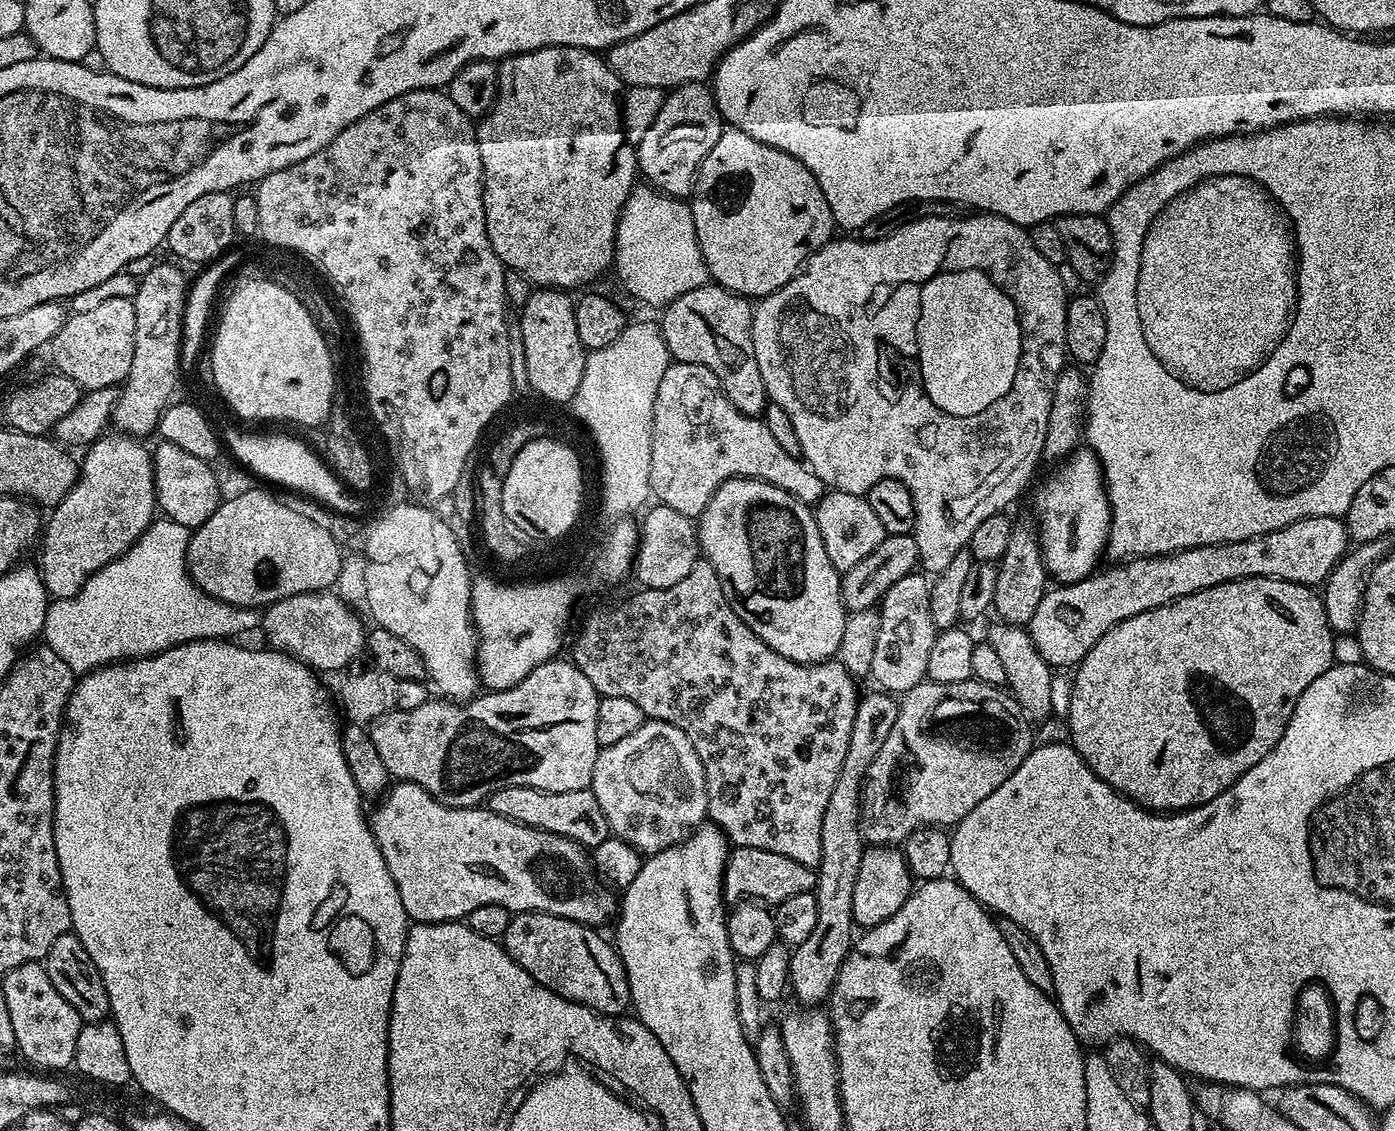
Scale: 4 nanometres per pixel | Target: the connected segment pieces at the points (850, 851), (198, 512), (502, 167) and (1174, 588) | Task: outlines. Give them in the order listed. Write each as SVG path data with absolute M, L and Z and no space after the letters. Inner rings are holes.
M883 690L864 692L856 707L854 730L850 730L850 746L846 750L846 758L842 762L842 770L838 770L838 778L834 782L834 790L830 790L830 802L826 802L826 814L822 814L822 858L816 873L816 901L818 902L818 919L806 942L795 945L791 949L790 962L791 995L796 995L804 1006L820 1006L831 997L832 988L838 978L838 970L854 947L854 925L852 922L852 907L854 906L854 881L858 878L858 866L862 866L862 854L866 841L862 831L862 805L864 803L864 780L868 777L874 758L878 758L878 750L890 738L890 730L894 730L894 722L898 722L900 700L893 693Z
M160 442L151 455L154 470L153 486L156 487L159 511L167 519L178 522L189 530L202 526L202 522L206 522L206 518L214 514L222 499L220 484L212 473L213 465L202 458L194 458L194 454L182 450L182 446L174 446L167 442Z
M566 46L539 48L533 52L519 52L516 56L505 56L499 61L496 70L496 103L492 105L491 112L475 125L475 130L484 175L486 234L490 238L494 254L498 254L505 269L522 274L529 284L540 290L573 290L572 288L580 288L583 284L591 285L593 281L604 276L613 267L616 258L618 218L634 187L633 165L619 164L616 161L620 147L626 144L626 129L622 119L622 85L614 70L610 70L607 59L591 48Z
M1307 516L1273 532L1238 542L1183 548L1168 556L1137 556L1134 560L1113 563L1116 564L1113 568L1097 571L1077 584L1056 586L1045 592L1026 627L1038 654L1042 654L1053 670L1072 670L1106 630L1126 618L1134 618L1134 614L1172 604L1178 598L1186 598L1186 594L1231 580L1261 576L1320 586L1349 548L1348 528L1340 516Z

